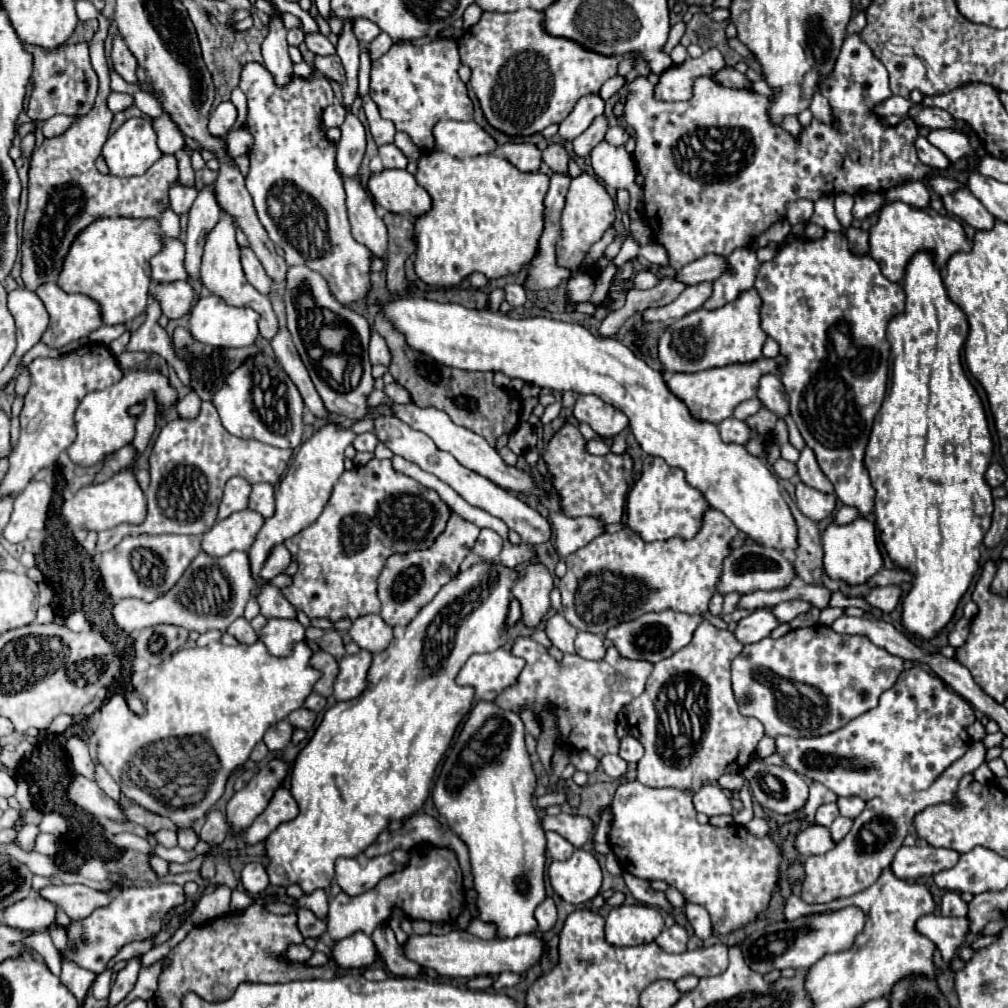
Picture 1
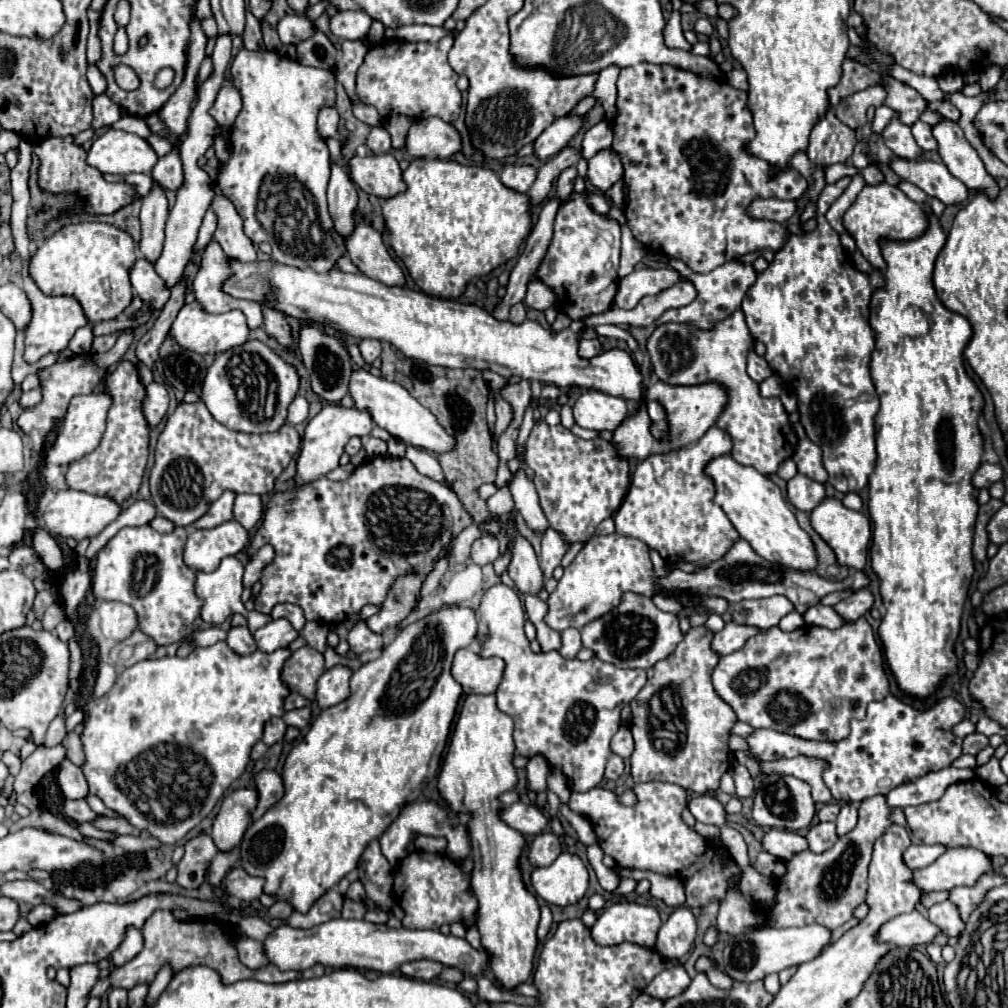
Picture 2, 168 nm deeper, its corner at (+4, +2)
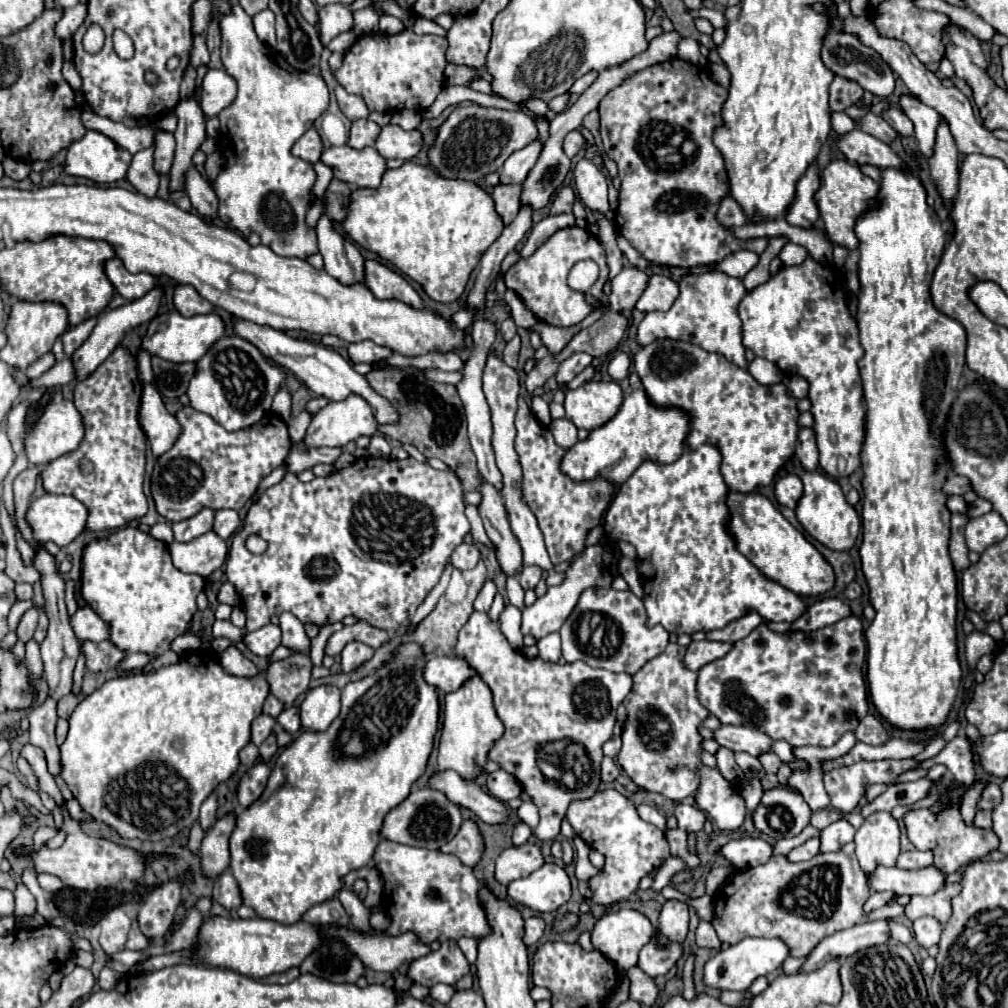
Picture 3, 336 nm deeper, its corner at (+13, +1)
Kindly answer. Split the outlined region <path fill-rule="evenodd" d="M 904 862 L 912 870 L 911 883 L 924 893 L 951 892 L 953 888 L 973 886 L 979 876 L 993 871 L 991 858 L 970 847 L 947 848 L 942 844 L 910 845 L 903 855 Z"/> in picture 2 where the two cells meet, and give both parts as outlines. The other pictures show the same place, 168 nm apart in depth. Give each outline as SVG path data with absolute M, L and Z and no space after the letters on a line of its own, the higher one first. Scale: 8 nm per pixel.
M918 843L918 845L910 845L906 849L903 859L910 870L919 870L935 862L946 850L947 847L942 844L927 845Z
M970 847L947 850L935 862L914 870L911 883L924 893L951 892L953 888L973 886L979 876L993 871L991 858Z

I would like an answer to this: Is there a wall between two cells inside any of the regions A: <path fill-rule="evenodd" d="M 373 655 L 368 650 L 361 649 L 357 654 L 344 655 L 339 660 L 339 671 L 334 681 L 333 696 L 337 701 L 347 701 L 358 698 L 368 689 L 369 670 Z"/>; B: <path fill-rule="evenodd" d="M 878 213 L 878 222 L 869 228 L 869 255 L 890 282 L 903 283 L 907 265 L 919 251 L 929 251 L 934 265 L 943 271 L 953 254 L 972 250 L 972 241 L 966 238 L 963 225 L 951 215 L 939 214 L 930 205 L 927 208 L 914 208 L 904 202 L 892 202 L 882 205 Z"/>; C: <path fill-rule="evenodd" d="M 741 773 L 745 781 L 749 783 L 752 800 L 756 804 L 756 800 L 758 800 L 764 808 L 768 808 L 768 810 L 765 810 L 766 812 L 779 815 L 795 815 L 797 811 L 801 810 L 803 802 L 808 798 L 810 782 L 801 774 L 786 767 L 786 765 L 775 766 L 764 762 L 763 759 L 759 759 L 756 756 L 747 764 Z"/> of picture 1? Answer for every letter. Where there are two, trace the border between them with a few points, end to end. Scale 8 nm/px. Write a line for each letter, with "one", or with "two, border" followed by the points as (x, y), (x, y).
A: one
B: one
C: one

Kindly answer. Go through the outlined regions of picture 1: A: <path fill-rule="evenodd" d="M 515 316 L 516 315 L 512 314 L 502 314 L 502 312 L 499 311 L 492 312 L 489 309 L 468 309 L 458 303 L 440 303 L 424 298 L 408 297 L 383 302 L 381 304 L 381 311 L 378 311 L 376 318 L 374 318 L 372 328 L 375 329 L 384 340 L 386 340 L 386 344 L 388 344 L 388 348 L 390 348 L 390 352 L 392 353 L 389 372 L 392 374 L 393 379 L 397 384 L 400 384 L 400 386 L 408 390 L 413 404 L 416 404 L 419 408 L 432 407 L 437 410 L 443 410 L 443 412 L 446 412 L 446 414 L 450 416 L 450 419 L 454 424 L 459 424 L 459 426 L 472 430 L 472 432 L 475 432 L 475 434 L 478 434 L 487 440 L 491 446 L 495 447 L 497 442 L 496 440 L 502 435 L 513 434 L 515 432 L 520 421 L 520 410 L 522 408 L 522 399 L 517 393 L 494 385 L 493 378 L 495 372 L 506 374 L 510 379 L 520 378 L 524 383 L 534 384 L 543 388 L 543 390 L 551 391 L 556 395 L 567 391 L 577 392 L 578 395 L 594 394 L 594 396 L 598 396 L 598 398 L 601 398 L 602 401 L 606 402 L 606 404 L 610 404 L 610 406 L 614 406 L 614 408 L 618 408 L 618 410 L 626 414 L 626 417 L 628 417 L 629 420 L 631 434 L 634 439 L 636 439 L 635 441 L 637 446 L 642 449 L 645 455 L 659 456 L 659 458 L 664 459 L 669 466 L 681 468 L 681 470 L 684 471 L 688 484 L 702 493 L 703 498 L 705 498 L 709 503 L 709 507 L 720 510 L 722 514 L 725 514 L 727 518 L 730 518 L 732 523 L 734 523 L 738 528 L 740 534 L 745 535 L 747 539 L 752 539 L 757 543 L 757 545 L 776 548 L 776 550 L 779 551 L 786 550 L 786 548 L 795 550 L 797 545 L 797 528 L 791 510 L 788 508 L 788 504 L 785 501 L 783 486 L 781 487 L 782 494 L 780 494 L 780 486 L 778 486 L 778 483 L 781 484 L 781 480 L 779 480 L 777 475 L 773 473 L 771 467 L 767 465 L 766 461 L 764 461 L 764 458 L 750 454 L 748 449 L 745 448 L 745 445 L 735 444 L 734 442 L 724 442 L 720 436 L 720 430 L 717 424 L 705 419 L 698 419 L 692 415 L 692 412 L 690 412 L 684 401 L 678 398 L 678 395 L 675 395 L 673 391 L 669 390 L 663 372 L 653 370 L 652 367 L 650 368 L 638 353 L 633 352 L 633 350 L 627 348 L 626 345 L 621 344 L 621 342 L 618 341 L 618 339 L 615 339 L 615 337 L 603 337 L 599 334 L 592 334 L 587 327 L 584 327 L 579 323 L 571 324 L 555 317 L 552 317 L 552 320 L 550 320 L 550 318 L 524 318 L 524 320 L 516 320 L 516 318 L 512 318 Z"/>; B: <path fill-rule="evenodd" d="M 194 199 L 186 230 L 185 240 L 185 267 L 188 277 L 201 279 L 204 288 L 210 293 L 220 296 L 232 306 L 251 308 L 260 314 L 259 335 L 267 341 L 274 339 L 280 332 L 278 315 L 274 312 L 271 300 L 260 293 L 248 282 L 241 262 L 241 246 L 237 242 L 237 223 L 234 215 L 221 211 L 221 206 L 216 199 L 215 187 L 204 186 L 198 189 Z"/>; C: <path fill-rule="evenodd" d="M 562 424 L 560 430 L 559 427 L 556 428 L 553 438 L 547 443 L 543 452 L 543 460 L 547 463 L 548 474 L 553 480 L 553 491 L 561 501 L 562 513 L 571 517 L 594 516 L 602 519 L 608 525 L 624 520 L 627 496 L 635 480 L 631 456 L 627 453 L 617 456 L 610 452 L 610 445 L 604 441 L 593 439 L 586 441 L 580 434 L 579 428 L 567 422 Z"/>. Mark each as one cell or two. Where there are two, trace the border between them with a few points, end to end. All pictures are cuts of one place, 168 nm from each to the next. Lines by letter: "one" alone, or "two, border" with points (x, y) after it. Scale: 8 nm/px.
A: two, border (381, 311), (411, 347), (440, 363), (460, 369), (489, 370), (494, 373)
B: two, border (222, 212), (205, 235), (198, 271), (199, 278)
C: two, border (587, 441), (584, 447), (590, 453), (604, 455), (609, 452)

